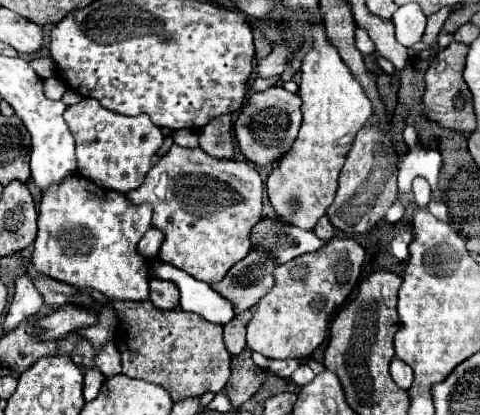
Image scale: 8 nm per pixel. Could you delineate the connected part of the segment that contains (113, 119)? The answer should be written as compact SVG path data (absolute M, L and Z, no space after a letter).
M83 99L81 103L67 107L65 123L77 143L79 173L101 187L121 193L137 189L143 183L143 177L151 169L151 157L163 143L161 129L153 125L147 115L119 115L105 109L97 99Z

